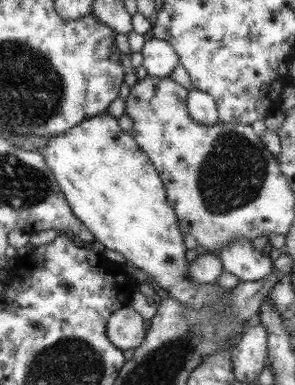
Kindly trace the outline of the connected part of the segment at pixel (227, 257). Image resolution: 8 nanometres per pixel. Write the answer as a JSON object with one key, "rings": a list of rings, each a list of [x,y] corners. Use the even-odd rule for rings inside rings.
{"rings":[[[236,238],[219,250],[224,272],[232,273],[242,281],[260,281],[274,274],[273,261],[252,248],[250,241]]]}

